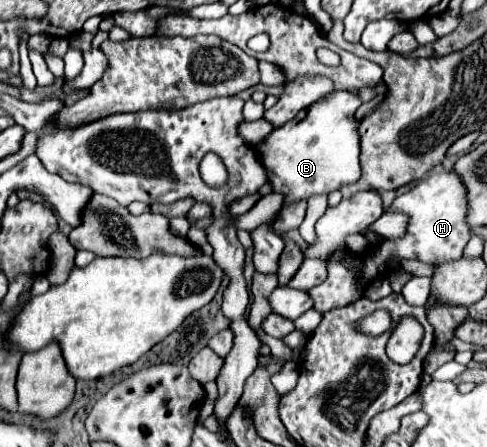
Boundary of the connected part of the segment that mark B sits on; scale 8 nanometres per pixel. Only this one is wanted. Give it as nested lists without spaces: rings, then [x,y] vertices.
[[[331,92],[323,96],[321,100],[313,102],[305,110],[301,110],[293,122],[287,122],[279,128],[273,128],[273,132],[267,134],[255,148],[259,154],[259,160],[267,172],[267,182],[271,184],[275,194],[283,194],[283,206],[309,200],[315,194],[329,194],[333,190],[339,190],[341,186],[353,184],[361,176],[359,168],[359,120],[355,120],[355,110],[359,108],[359,96],[351,92]]]

